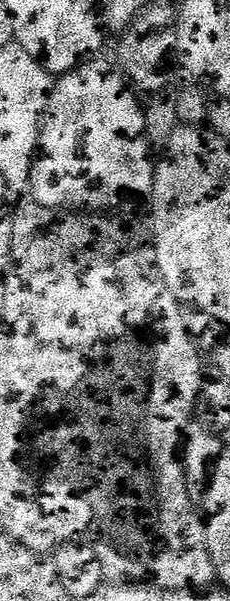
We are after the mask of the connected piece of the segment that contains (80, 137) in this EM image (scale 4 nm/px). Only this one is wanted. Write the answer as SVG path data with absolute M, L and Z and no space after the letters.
M85 60L75 70L71 70L68 74L59 75L55 79L51 94L48 95L48 107L44 113L44 120L40 128L40 145L36 161L32 164L28 189L31 201L51 210L61 212L116 212L119 206L124 206L127 202L136 202L139 198L147 199L152 192L154 158L151 158L153 155L150 153L148 137L144 134L146 120L144 119L144 106L141 99L137 97L132 87L124 81L124 76L119 69L113 68L111 65L108 67L104 62L92 61L96 60Z

